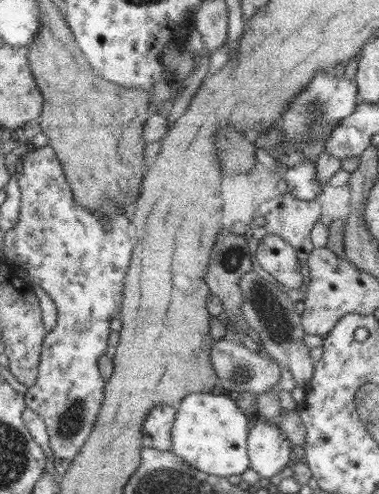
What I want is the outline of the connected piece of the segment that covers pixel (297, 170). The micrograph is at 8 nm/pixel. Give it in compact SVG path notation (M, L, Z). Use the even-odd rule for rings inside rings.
M305 159L299 163L282 171L284 193L301 201L314 200L321 190L321 186L314 180L314 162Z

